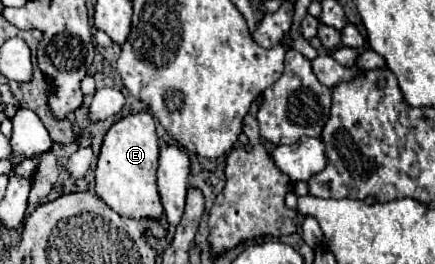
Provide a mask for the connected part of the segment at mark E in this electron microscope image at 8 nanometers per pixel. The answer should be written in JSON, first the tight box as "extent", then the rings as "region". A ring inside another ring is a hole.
{"extent":[95,112,163,218],"region":[[[135,112],[115,122],[105,138],[95,168],[97,196],[119,216],[125,218],[159,218],[163,214],[157,192],[159,146],[155,122],[149,112]]]}

